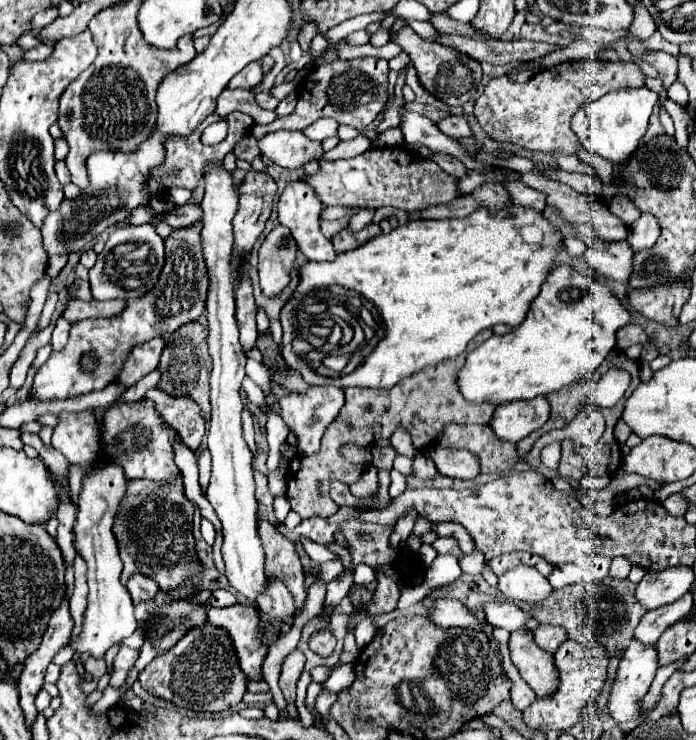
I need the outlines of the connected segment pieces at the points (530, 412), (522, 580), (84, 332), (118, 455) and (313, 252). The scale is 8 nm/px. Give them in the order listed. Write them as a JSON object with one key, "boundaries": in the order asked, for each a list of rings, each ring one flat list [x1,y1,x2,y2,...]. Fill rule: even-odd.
{"boundaries":[[[541,395,533,401,525,403,505,403,495,409,495,415,491,419,491,427,497,437,517,443,529,433,537,431,551,415,549,401]],[[517,565,499,575,497,587,505,597,523,599,529,603,543,601,553,591,547,577,543,577,535,567,529,565]],[[197,221,171,231,171,235,165,239,165,265,161,275,155,287,151,287,143,297,129,299,125,309,111,319,85,319,71,327,65,349,51,353,49,361,37,371,29,393,31,401,73,399,91,391,101,391,117,379,135,345,147,343,155,337,167,337,185,323,199,319,199,315,205,311,205,299,211,285,203,257,201,227,203,223],[87,353,93,353,97,359,97,367,93,371,87,371,81,365,81,357]],[[149,399,133,403,115,403,103,415,103,451,105,457,121,463,129,479,149,479,157,483,173,483,181,477,175,463,175,443,183,443,181,435,161,417]],[[301,181,287,183,285,191,279,197,277,209,279,209,279,223,291,229,293,239,297,241,301,253,309,261,329,261,329,259,335,259,333,243,321,233,321,211,323,211,323,205,321,205,321,199,317,197,317,193,313,191,313,187,309,187,307,183,301,183]]]}

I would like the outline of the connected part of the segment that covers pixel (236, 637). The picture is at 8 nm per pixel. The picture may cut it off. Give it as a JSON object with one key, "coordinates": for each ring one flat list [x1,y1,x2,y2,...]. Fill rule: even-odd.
{"coordinates":[[231,605,223,609,209,609,209,623,223,629,235,647,239,667,251,677,251,681,263,679,261,667,267,647,257,639,257,627,259,627,259,611,253,609,251,605]]}

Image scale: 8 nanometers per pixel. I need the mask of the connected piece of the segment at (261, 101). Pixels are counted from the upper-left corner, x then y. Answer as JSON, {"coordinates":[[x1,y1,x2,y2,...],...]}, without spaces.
{"coordinates":[[263,91,263,93,255,93,255,101,257,101,257,105,263,107,263,109,275,109,277,103,279,103,279,101,277,101,271,93,267,93,267,91]]}

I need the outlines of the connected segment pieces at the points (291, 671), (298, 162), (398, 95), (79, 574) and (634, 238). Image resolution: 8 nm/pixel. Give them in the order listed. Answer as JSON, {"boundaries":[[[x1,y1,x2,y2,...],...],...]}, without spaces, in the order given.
{"boundaries":[[[301,651,289,653,283,663,281,677,279,677,279,687,285,695,285,701,291,703,291,719,299,719,299,711,295,707,295,683,303,671,303,663,305,663,305,657]],[[275,131,259,141,261,155,285,169,301,169,311,159,321,161,323,147,319,141,311,141,303,131]],[[405,73,397,79,397,85,395,85,395,97,391,99,389,107,385,109,385,113,383,113,383,121,377,125,377,131,379,131,379,133,383,133,383,131,389,129,389,127,397,127,397,125,399,125,399,111,401,111,401,107,403,107,403,93,401,93,403,79,405,79]],[[76,553,74,561,75,567,75,589,73,589,73,595,71,595,71,615,73,615,73,621,75,621,75,629,73,629,73,635,77,635,81,631,81,621,83,621,83,611,85,611,85,605,87,605,87,579,86,579,86,563,82,557]],[[641,215,637,219,637,223,633,223,629,227,627,241,635,253,645,251,655,245,655,239,659,237,659,233,661,233,661,227,659,227,657,219,653,219,653,215]]]}

